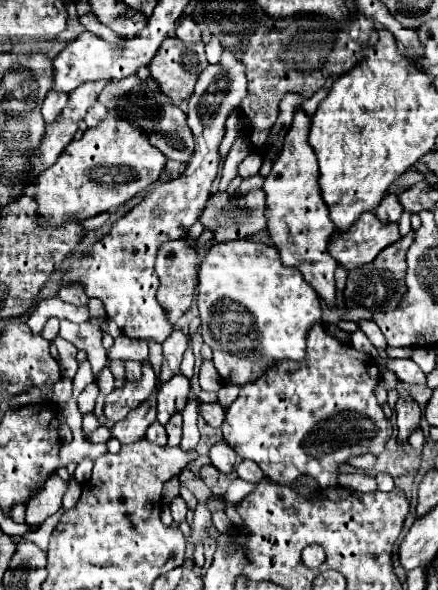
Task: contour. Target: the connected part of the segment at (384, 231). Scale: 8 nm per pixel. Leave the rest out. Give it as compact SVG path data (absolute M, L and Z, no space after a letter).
M363 212L353 226L331 238L331 254L347 270L371 262L383 248L401 238L399 224L385 224L373 212Z

